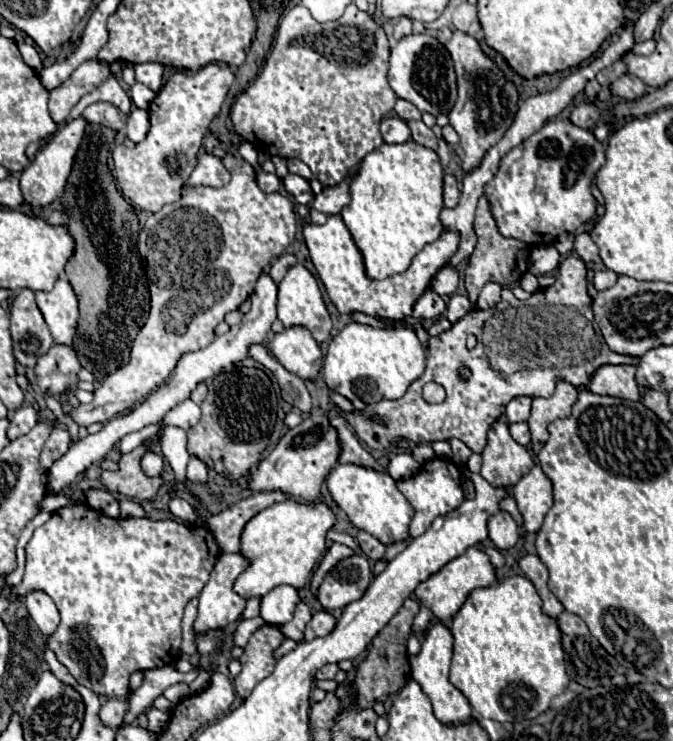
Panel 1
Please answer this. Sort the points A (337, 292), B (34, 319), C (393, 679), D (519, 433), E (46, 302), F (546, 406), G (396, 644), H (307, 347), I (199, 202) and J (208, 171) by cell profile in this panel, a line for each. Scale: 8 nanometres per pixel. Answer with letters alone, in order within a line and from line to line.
A
B
C G
D
E
F
H
I
J

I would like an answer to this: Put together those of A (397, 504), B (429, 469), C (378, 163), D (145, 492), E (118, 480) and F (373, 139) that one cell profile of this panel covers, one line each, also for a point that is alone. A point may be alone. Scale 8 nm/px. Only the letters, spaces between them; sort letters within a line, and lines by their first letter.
A
B
C
D E
F

